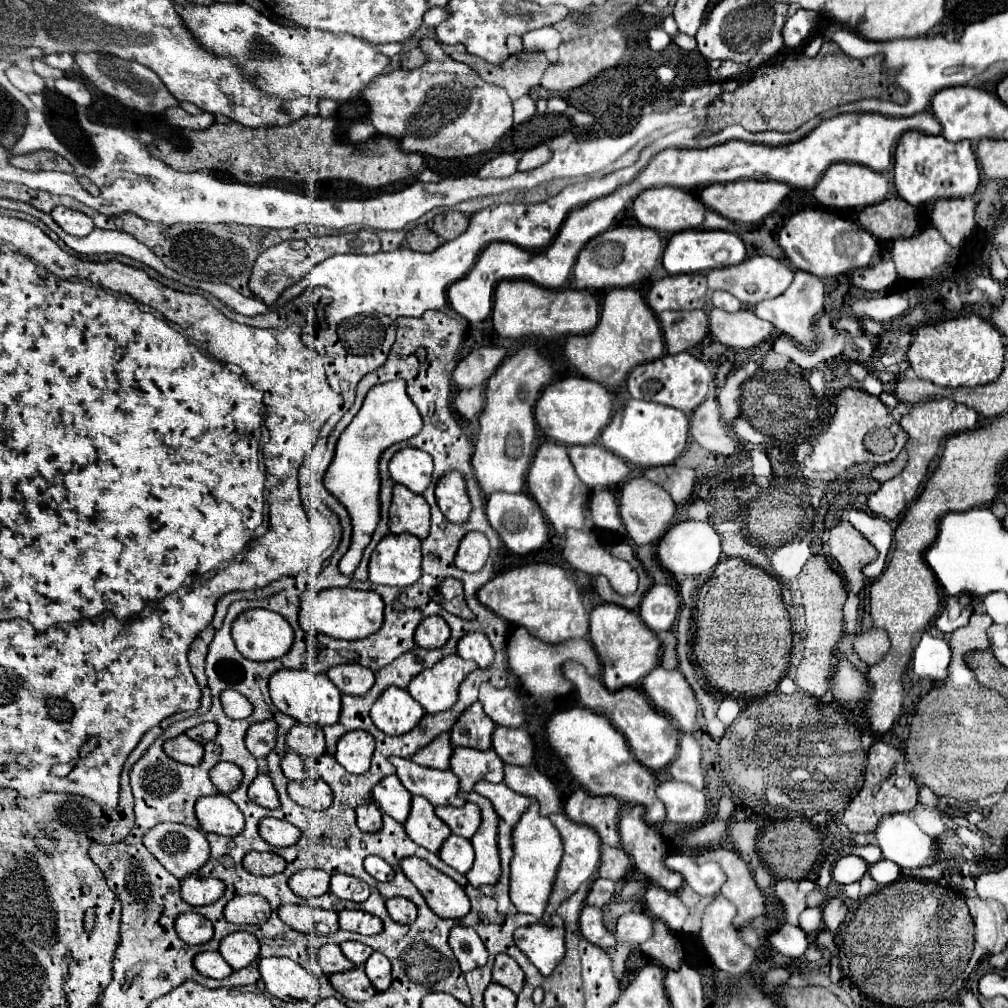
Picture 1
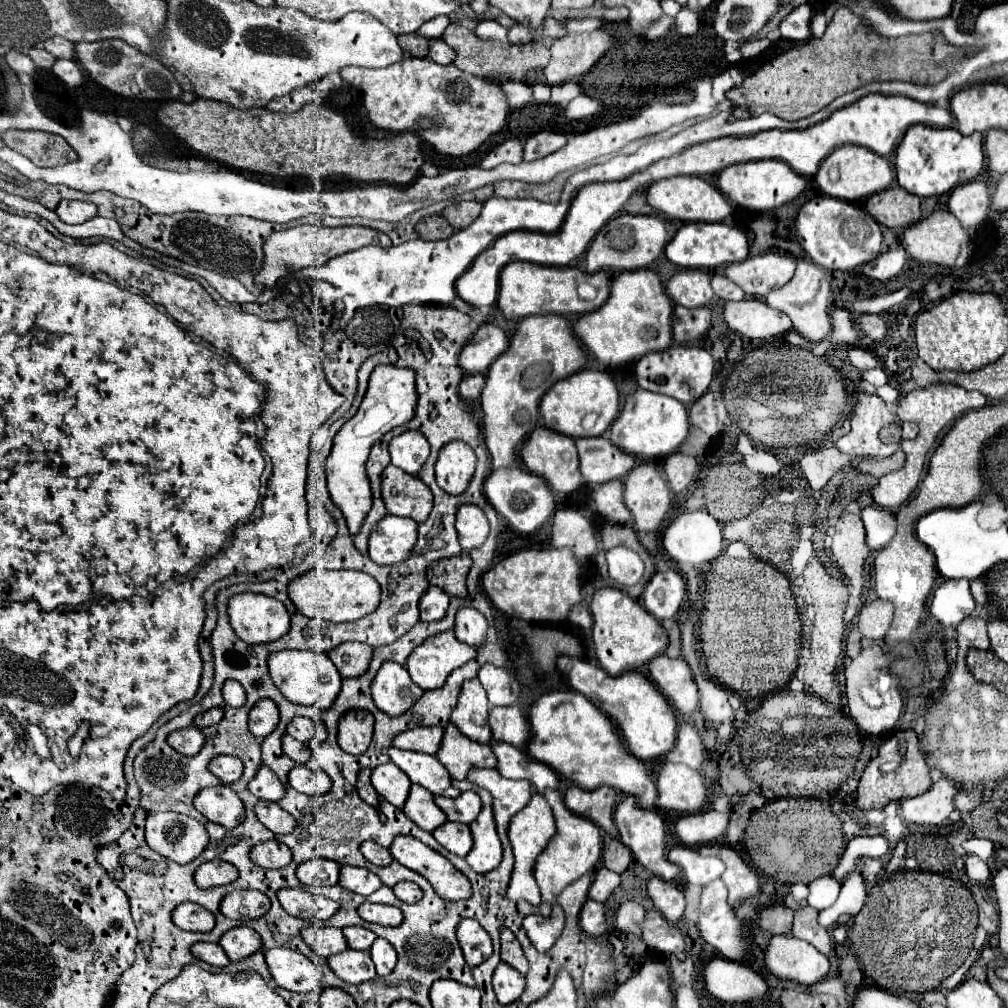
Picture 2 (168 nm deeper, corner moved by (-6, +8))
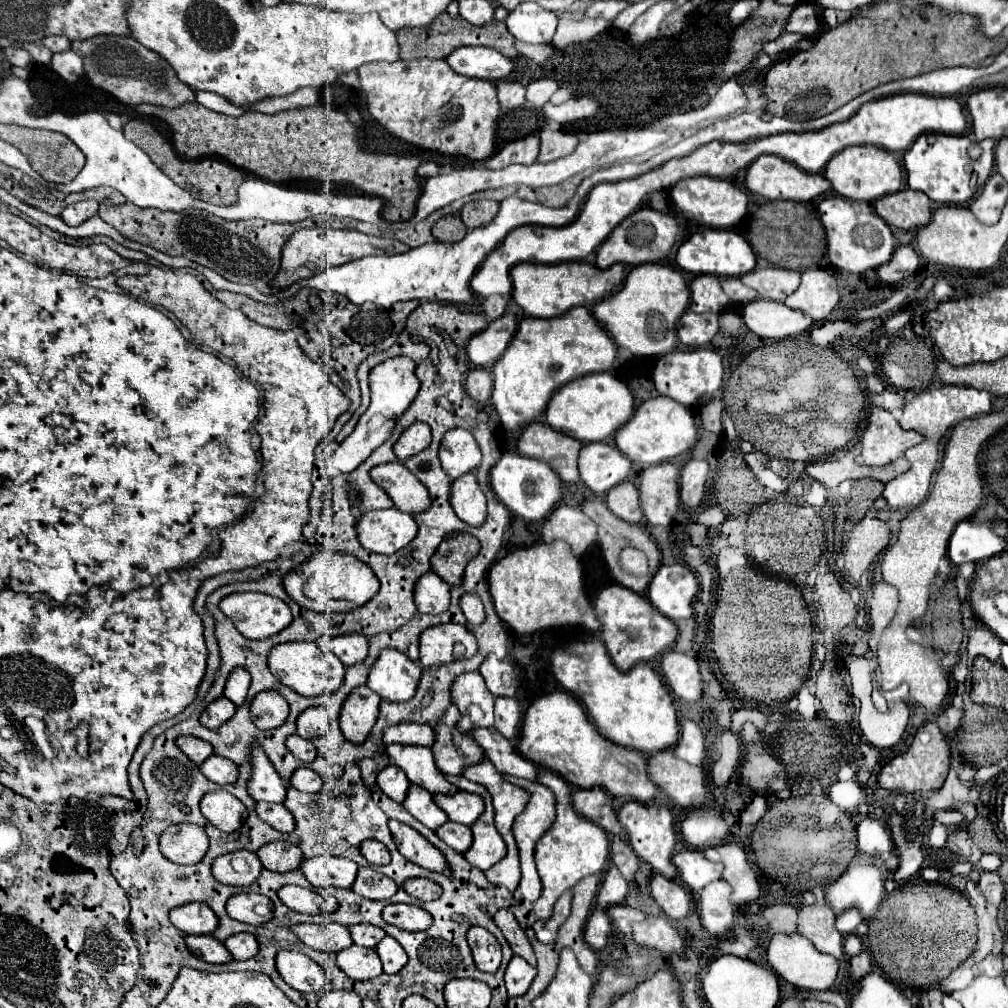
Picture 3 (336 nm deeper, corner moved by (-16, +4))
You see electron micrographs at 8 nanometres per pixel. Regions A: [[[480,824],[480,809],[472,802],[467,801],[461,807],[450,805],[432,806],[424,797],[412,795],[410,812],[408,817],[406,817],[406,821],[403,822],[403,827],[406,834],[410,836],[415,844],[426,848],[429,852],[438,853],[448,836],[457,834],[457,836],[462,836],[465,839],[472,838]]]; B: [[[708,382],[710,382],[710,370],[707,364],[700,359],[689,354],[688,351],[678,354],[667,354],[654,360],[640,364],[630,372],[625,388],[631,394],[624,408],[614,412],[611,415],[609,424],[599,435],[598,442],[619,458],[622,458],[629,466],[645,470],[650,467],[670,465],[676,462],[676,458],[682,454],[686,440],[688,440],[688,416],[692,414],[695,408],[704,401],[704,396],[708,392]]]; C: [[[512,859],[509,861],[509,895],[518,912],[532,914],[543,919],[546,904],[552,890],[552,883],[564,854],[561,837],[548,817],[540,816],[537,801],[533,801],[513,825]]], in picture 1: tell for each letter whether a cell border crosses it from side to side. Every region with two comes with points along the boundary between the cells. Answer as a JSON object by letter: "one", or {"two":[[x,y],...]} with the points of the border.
{"A":{"two":[[435,806],[433,811],[449,828],[451,833]]},"B":{"two":[[631,398],[648,399],[657,403],[664,403],[686,413]]},"C":"one"}

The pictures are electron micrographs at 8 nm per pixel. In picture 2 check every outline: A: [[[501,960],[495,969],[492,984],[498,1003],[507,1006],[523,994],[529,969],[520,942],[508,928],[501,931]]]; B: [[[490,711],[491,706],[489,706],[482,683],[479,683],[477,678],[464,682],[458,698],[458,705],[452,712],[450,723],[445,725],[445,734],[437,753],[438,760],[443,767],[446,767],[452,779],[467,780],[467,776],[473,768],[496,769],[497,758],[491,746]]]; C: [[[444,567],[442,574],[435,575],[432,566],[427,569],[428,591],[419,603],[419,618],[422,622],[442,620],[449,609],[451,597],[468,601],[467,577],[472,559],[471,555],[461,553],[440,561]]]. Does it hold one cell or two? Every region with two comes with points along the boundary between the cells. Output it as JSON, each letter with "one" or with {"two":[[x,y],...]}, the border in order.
{"A":{"two":[[501,961],[511,965],[524,977]]},"B":{"two":[[450,723],[471,739],[482,743],[490,743]]},"C":{"two":[[429,585],[437,586],[451,596]]}}

